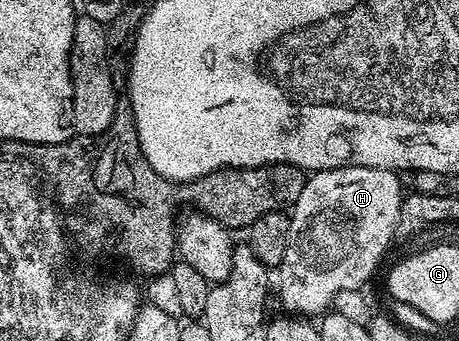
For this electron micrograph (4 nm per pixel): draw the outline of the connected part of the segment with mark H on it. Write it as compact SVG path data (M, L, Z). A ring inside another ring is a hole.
M334 167L328 171L317 171L306 176L307 184L298 188L295 204L289 208L289 237L285 245L285 257L277 268L277 291L279 287L279 299L283 302L282 310L296 317L319 317L332 306L334 295L343 289L357 290L371 279L371 274L379 267L383 254L387 251L391 239L396 238L395 226L397 217L401 213L401 201L405 194L405 188L399 184L400 176L389 169L377 169L376 167Z

